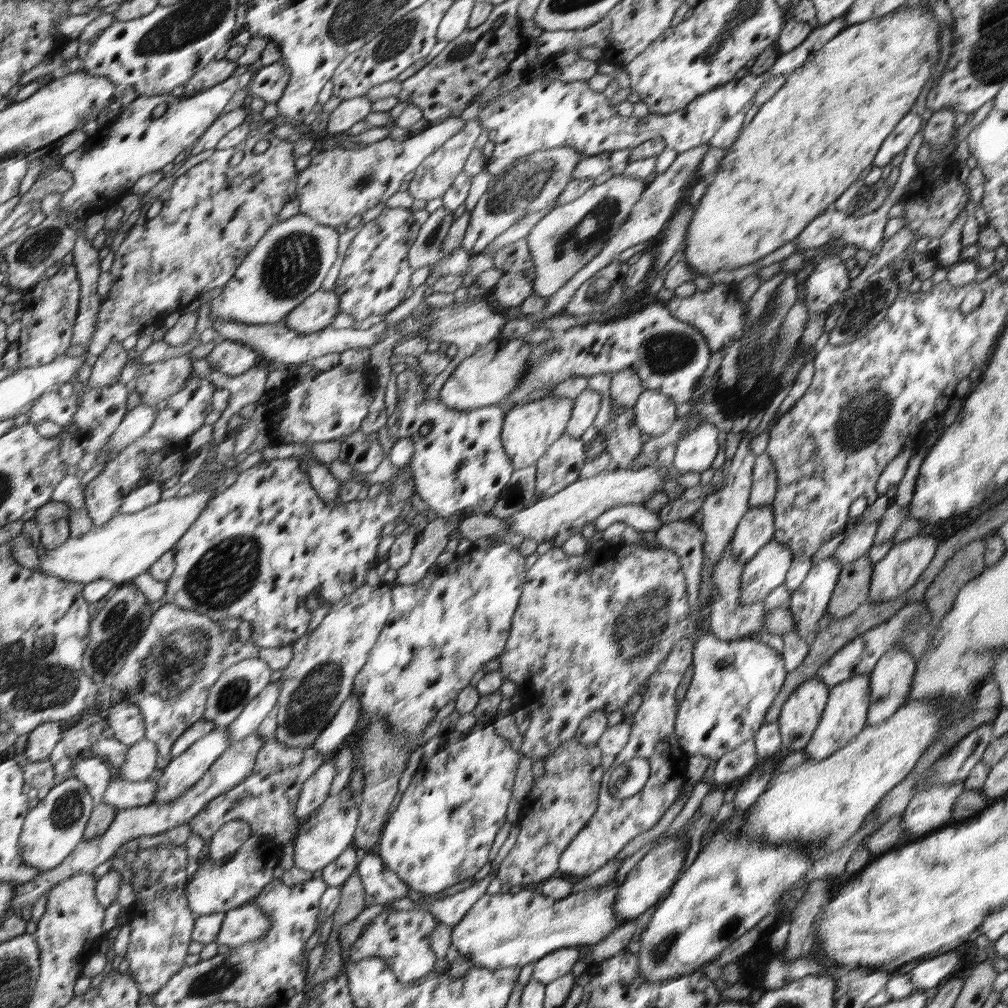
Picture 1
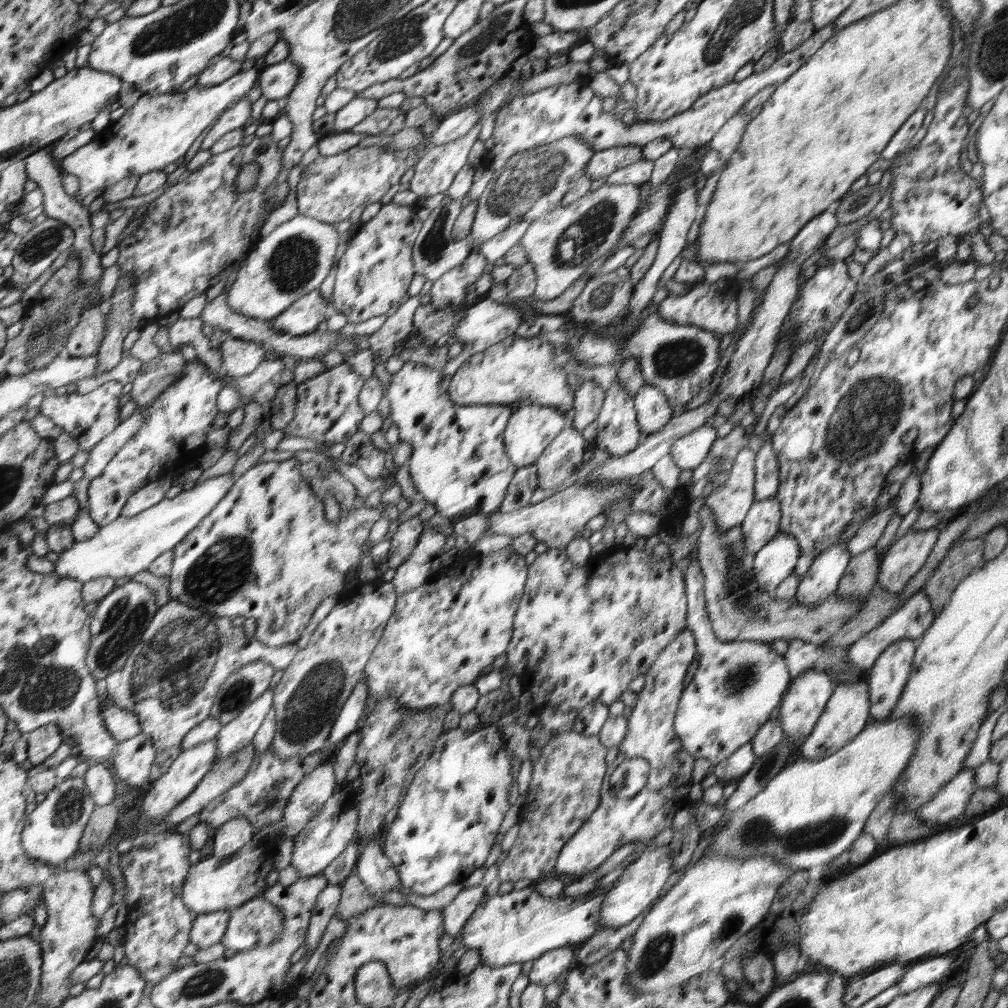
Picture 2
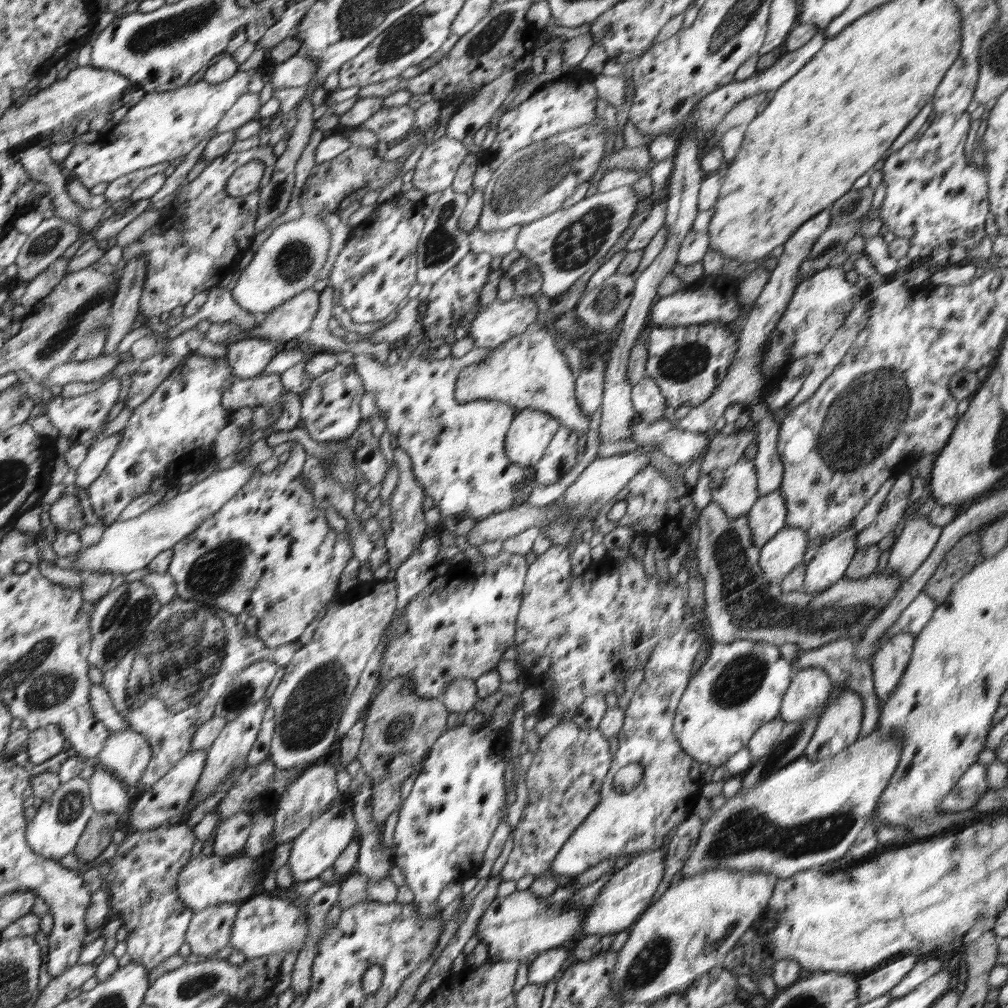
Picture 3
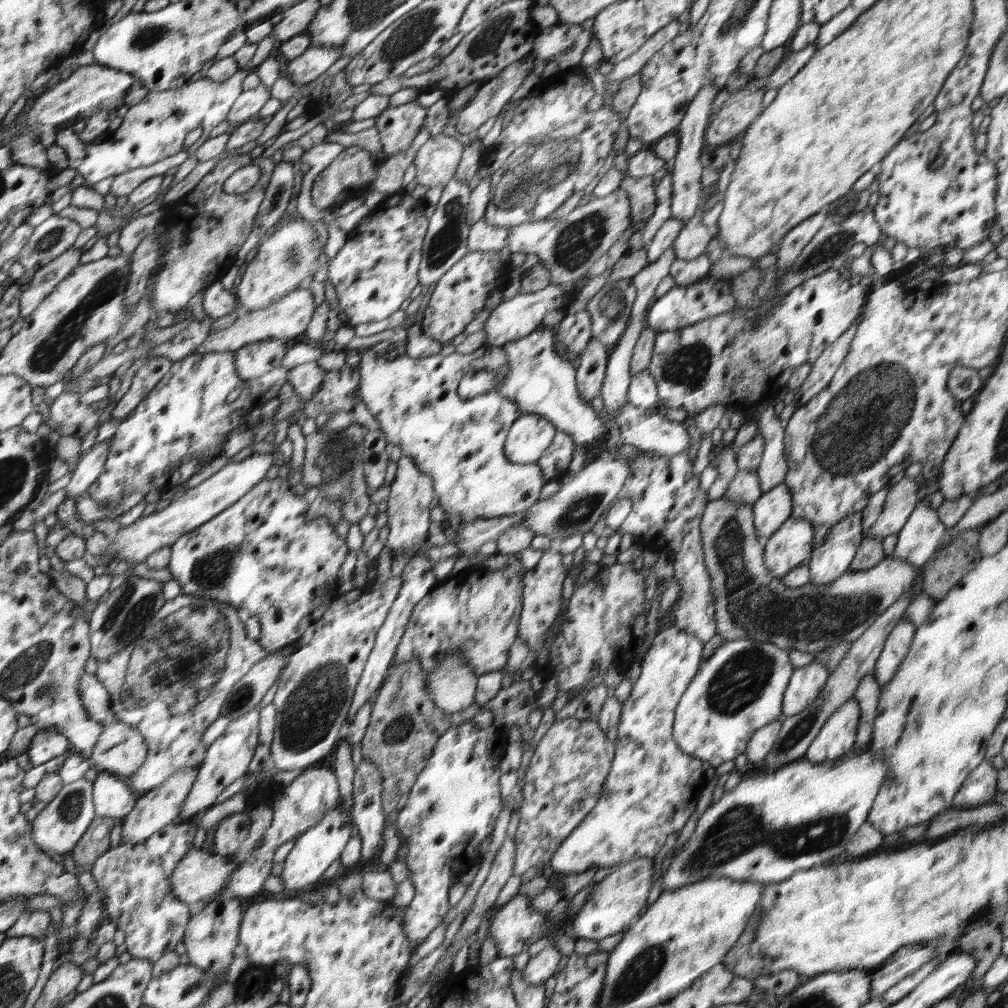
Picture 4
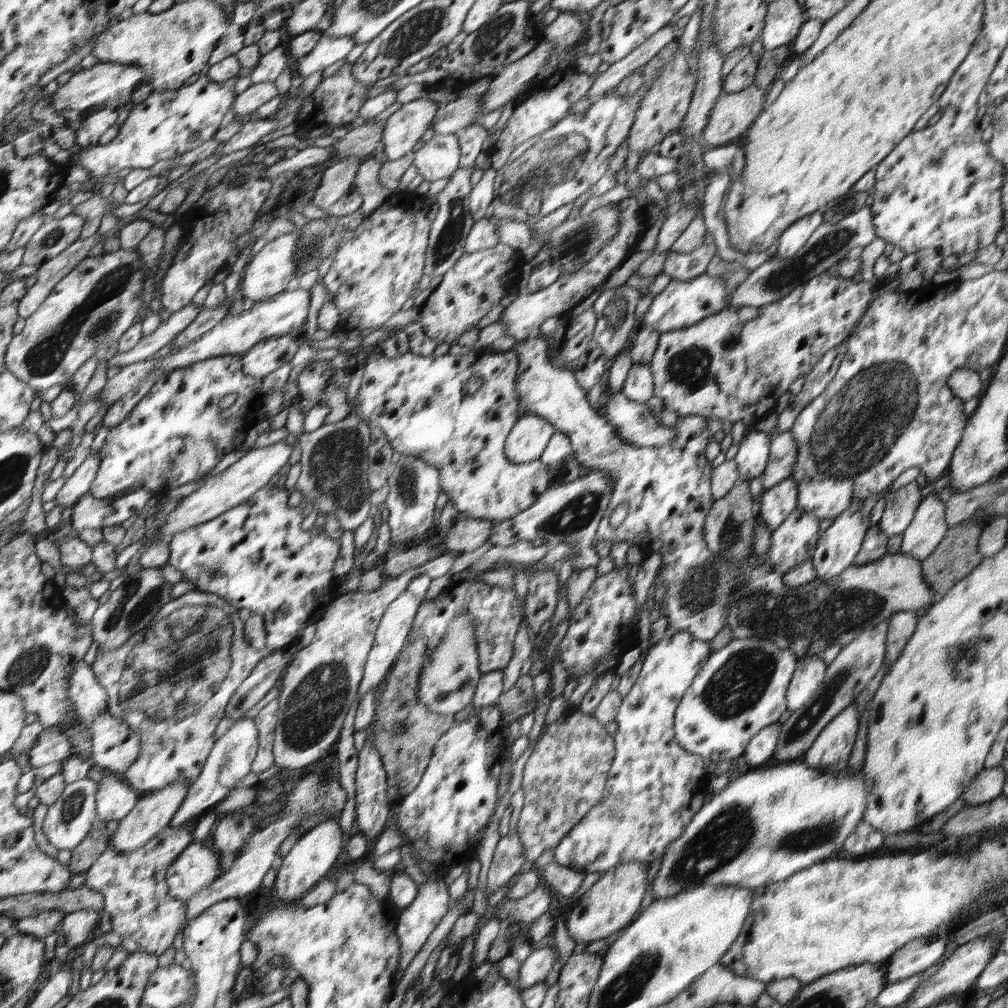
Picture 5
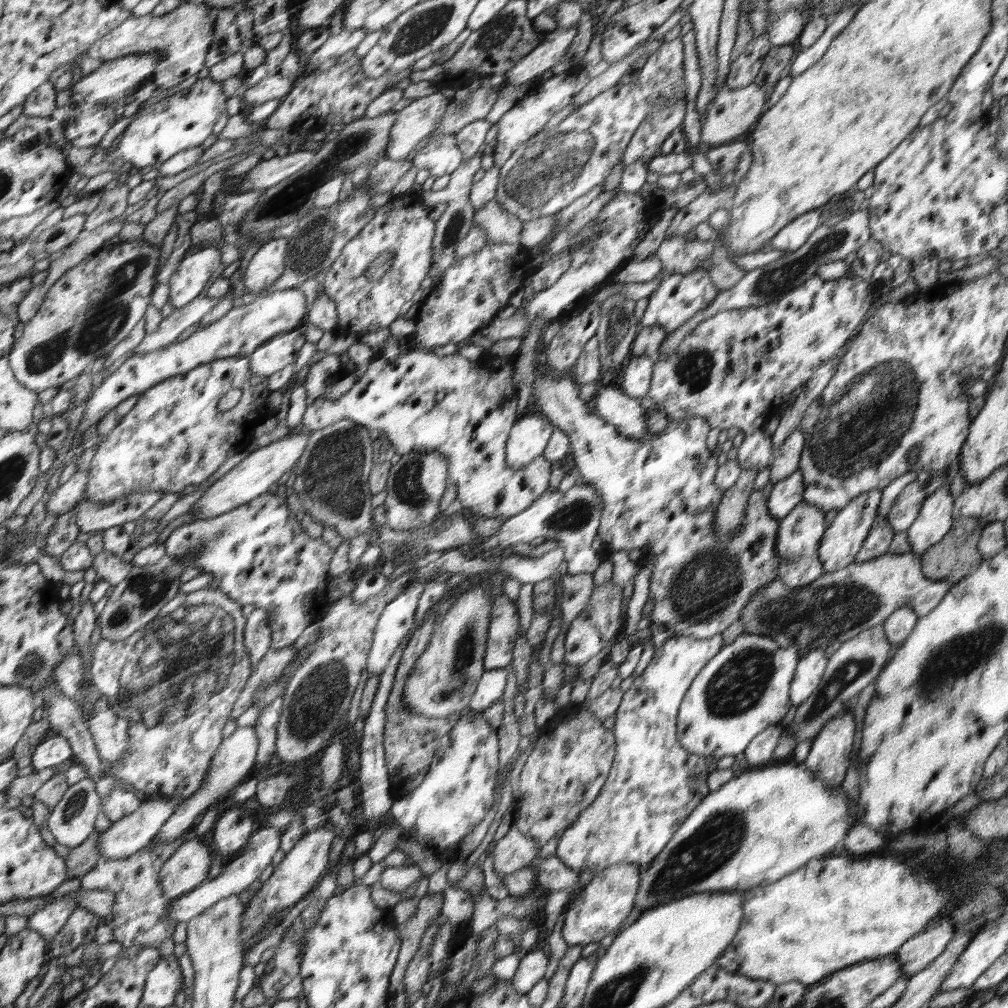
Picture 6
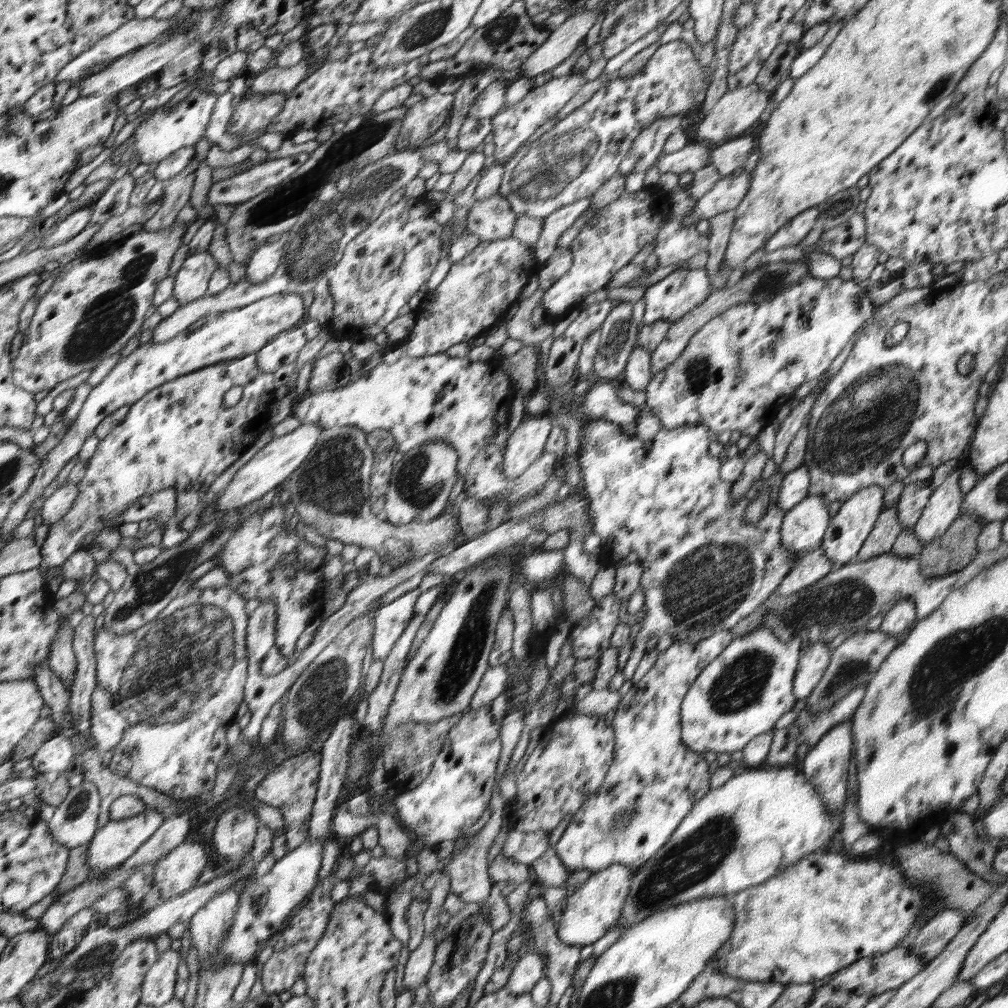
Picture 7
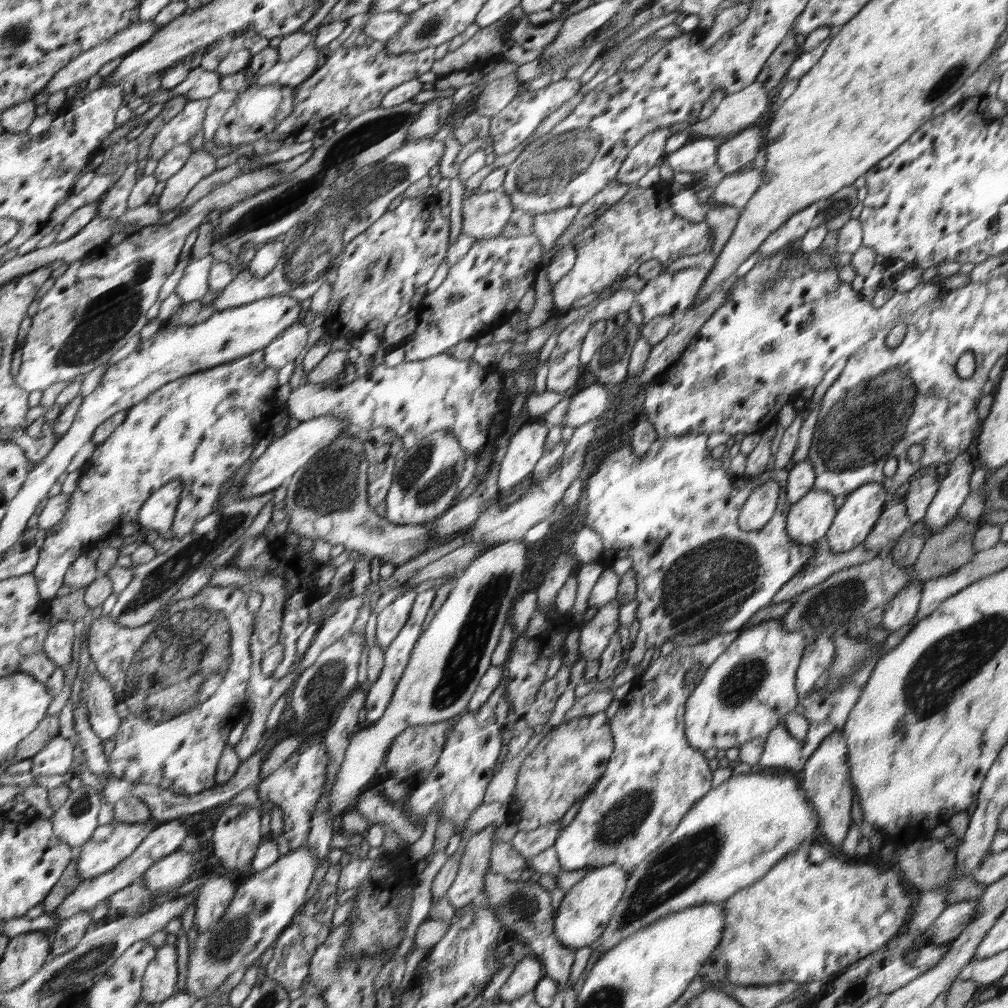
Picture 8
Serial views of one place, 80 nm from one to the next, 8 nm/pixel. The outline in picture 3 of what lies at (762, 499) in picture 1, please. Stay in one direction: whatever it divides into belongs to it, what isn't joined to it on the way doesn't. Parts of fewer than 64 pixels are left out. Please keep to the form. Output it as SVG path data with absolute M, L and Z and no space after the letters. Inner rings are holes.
M763 400L751 408L751 419L756 422L758 431L758 449L753 462L757 472L757 491L761 497L778 490L782 484L785 466L777 451L781 422L774 421L772 413L767 409L767 403L763 403Z

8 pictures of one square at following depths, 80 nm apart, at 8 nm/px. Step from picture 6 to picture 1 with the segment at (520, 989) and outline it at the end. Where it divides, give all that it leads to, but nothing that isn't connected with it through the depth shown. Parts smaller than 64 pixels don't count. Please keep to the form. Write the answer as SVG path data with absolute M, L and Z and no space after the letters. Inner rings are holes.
M562 947L545 955L534 964L532 979L543 985L550 984L552 980L568 974L578 960L580 960L580 952L576 947Z

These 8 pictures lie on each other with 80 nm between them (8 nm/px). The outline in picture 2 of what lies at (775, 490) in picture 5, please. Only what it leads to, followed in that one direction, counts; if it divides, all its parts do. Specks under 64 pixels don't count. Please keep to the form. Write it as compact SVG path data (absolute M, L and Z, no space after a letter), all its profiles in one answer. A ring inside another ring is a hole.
M775 496L760 502L754 501L741 522L744 545L749 552L757 553L780 533L781 501Z

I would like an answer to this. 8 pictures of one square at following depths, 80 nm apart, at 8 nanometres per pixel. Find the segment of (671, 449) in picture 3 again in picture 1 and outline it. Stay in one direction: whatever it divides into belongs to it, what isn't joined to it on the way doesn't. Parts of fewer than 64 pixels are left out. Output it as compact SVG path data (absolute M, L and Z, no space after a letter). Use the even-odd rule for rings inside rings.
M707 422L692 433L678 440L674 466L681 473L705 473L713 469L720 460L721 447L718 445L718 428Z

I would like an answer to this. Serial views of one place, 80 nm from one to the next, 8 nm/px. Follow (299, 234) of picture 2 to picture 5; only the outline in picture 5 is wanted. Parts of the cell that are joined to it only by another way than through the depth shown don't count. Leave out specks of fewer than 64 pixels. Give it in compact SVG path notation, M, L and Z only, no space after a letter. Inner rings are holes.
M298 233L282 234L268 242L246 265L245 279L242 280L242 295L248 304L262 303L262 300L280 295L295 285L296 262L294 250L298 251Z

